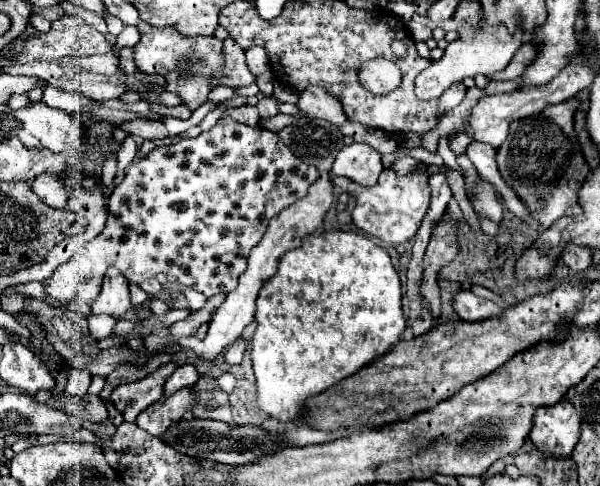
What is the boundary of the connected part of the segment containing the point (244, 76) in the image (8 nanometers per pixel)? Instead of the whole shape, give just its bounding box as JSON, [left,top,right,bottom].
[211,37,255,87]

